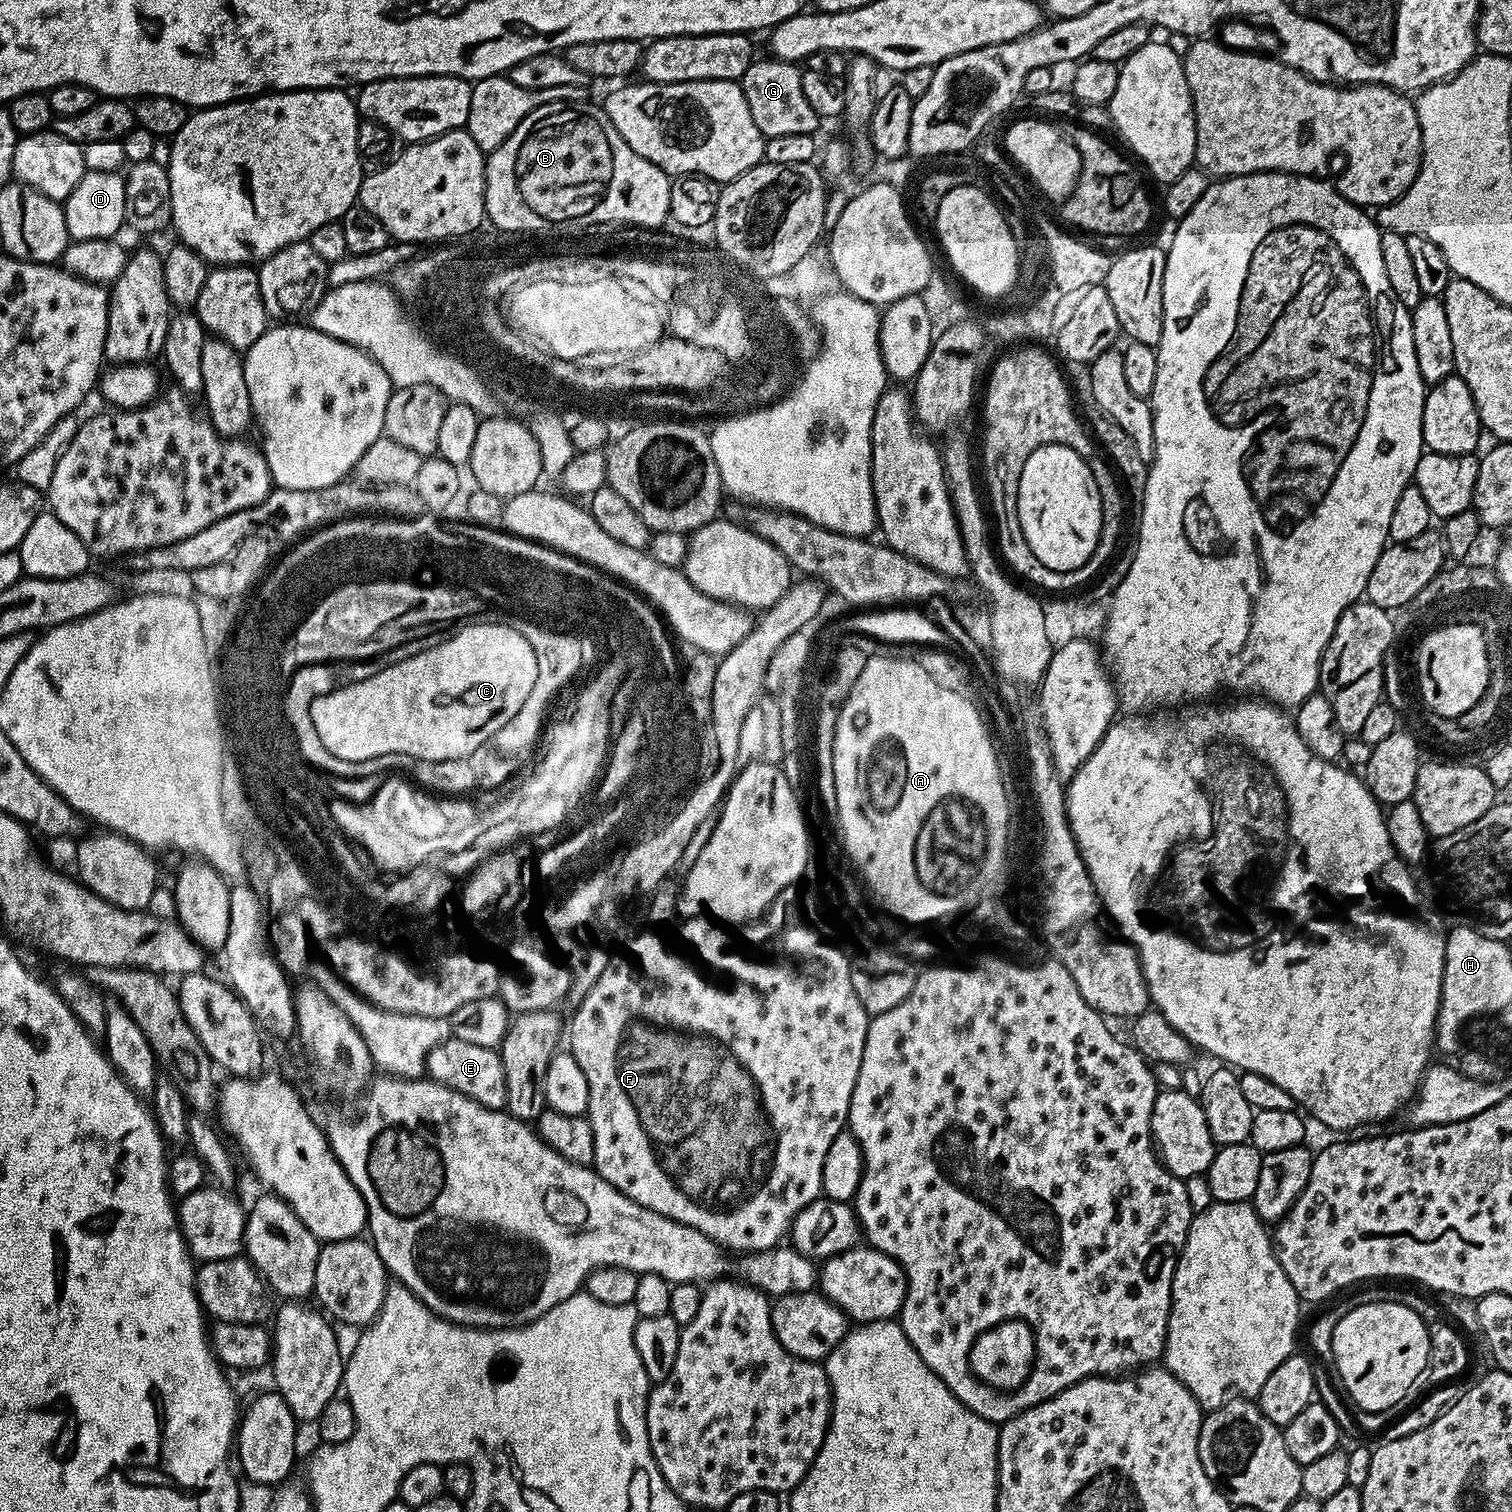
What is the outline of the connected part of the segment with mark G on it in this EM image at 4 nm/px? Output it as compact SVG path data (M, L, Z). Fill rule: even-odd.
M767 58L768 60L753 59L752 64L746 70L746 74L740 77L738 86L744 91L746 106L750 106L750 118L754 118L754 126L758 126L760 133L765 138L778 134L813 134L816 127L822 124L822 117L816 113L814 106L810 106L806 94L802 91L802 72L795 63L787 60Z

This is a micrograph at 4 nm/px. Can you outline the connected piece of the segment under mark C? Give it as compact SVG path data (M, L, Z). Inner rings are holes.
M511 623L504 624L468 624L465 628L460 628L453 634L449 640L441 639L433 648L426 650L422 654L414 654L414 658L406 658L406 662L398 662L398 666L390 666L386 670L382 670L378 674L374 674L374 678L366 678L362 682L354 682L353 684L342 684L336 686L331 692L322 697L318 697L310 706L310 718L314 722L314 730L318 730L318 738L322 738L322 746L326 746L326 750L330 750L330 754L338 754L338 758L348 758L350 762L358 762L360 759L378 758L382 754L410 754L414 758L422 758L423 760L449 760L450 758L462 758L466 754L470 754L474 750L485 747L495 737L498 730L502 730L502 726L506 726L506 722L510 722L510 718L514 718L514 714L518 714L518 710L522 710L522 702L526 702L526 698L530 698L530 690L534 690L534 682L538 678L538 662L534 658L534 650L530 646L530 642L526 642L526 638L522 638L522 634L518 634L518 630L514 630Z

